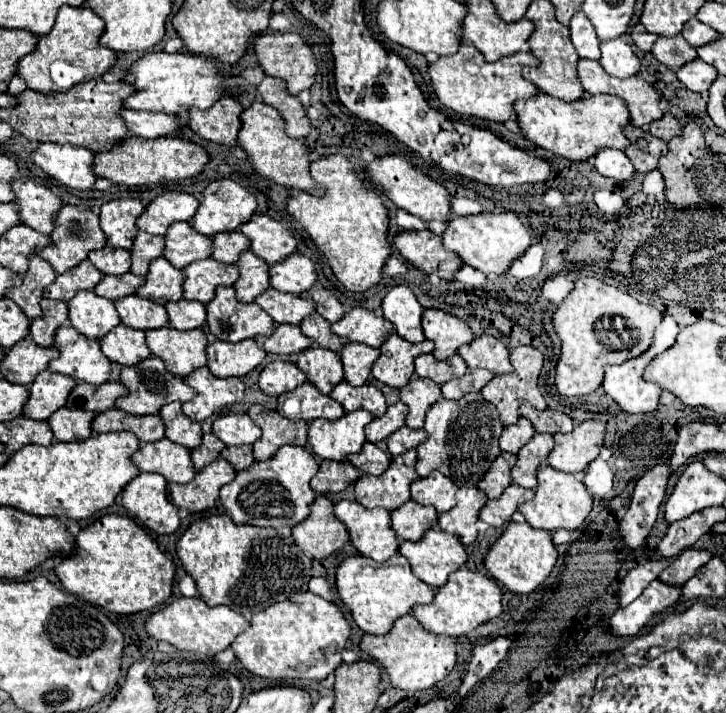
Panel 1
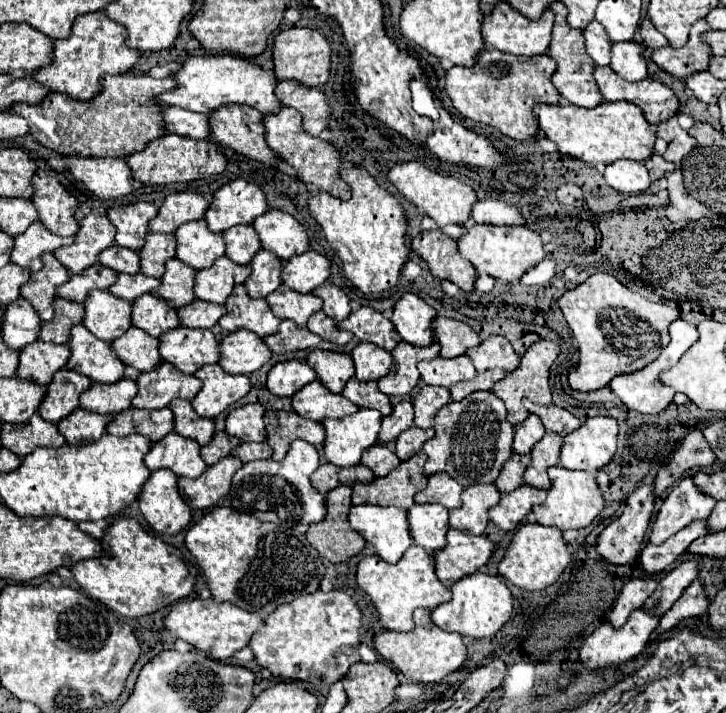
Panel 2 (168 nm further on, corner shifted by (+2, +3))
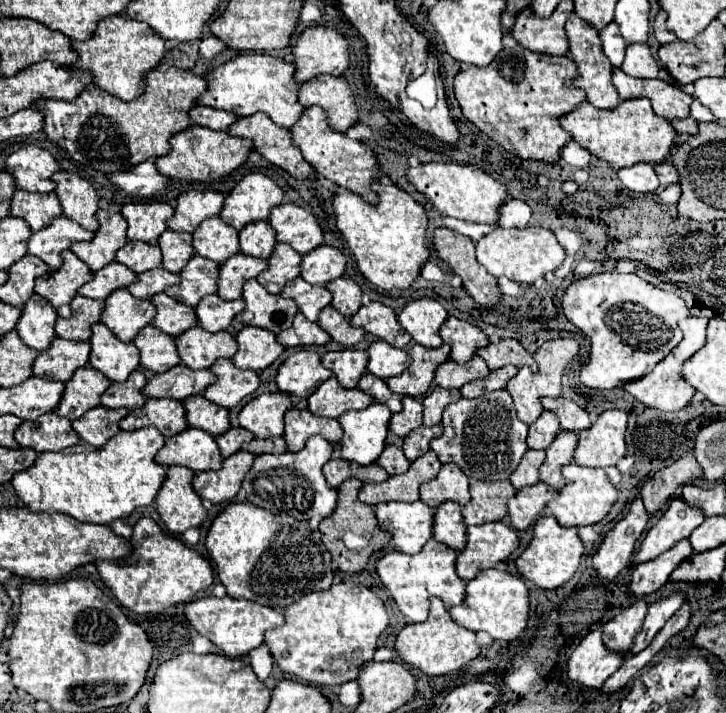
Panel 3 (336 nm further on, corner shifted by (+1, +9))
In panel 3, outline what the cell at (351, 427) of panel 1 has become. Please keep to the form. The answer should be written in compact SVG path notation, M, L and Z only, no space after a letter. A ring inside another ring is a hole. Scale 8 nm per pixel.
M378 402L364 410L350 410L338 418L344 428L342 458L362 466L378 460L386 446L388 422L392 412Z

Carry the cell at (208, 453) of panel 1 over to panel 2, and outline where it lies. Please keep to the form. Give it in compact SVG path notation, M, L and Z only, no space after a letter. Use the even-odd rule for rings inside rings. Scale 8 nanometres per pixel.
M215 432L213 440L207 446L201 446L201 458L207 466L219 462L221 458L229 456L229 452L239 444L235 436L229 436L227 432Z

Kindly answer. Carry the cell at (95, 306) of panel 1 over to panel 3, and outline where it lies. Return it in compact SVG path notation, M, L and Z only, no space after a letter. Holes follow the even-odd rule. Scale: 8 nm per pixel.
M116 290L106 298L102 322L122 340L132 342L136 334L154 320L154 306L150 300L138 300L128 290Z

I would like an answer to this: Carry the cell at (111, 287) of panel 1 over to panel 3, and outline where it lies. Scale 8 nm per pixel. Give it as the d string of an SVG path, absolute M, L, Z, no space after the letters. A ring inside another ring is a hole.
M156 268L150 272L142 272L138 274L138 282L134 282L128 292L140 300L148 300L158 292L164 292L168 286L174 286L180 282L178 274L172 274L164 268Z

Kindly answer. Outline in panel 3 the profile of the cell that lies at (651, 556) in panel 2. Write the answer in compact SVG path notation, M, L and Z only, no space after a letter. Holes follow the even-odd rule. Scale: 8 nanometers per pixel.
M682 540L678 542L672 550L668 550L666 554L658 556L656 560L652 562L646 562L646 564L638 564L634 570L632 570L632 578L630 578L630 586L628 586L628 592L630 596L634 598L640 598L640 596L648 596L656 590L660 590L670 574L692 554L692 546L688 540Z

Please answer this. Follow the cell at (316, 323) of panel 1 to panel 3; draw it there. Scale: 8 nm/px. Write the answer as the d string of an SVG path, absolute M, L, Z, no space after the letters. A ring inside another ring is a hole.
M326 306L322 310L318 324L320 324L322 330L326 330L332 336L332 340L336 340L340 344L348 344L348 346L358 344L364 338L364 334L366 334L362 328L352 328L350 322L348 322L348 318L342 316L332 306Z

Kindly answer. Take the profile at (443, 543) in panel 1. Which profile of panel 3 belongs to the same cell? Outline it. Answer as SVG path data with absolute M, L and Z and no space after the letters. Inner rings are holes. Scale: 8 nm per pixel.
M504 522L482 526L468 526L468 544L458 556L456 572L462 580L472 580L480 570L494 568L498 562L510 558L518 548L518 534Z

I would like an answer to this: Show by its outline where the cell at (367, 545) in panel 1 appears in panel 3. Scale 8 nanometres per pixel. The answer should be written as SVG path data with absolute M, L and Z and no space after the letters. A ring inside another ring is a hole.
M422 500L406 504L406 502L386 502L386 504L378 504L374 506L376 518L380 522L380 528L390 532L392 544L396 546L396 550L402 550L404 554L418 554L418 550L422 550L422 546L434 536L432 528L434 528L434 514L436 510L426 506Z

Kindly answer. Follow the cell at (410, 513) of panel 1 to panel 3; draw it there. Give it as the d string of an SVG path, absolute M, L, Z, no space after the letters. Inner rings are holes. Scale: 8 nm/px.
M446 502L438 506L434 516L434 538L444 542L454 550L464 550L466 546L466 522L462 518L462 506Z

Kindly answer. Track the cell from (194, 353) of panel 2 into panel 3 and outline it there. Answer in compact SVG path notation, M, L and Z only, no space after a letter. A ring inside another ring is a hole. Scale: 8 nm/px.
M194 326L176 338L182 364L190 370L210 368L218 358L232 358L236 354L236 338L228 332L206 332Z

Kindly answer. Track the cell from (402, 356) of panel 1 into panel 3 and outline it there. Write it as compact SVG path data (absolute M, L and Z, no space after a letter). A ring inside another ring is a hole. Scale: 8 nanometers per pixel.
M414 344L410 352L414 364L402 372L400 376L388 378L388 386L392 392L398 392L402 396L426 396L430 390L430 384L434 380L434 372L442 362L450 360L450 346L442 344L436 350L424 348L420 344Z

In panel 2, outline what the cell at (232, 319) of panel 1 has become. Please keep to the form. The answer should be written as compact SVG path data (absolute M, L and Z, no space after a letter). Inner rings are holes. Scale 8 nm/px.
M237 284L233 288L233 296L225 302L225 316L219 320L219 326L225 332L235 332L235 330L251 330L259 334L261 338L269 334L277 334L277 326L281 324L281 318L273 316L269 304L263 298L249 298L245 292L245 286Z

